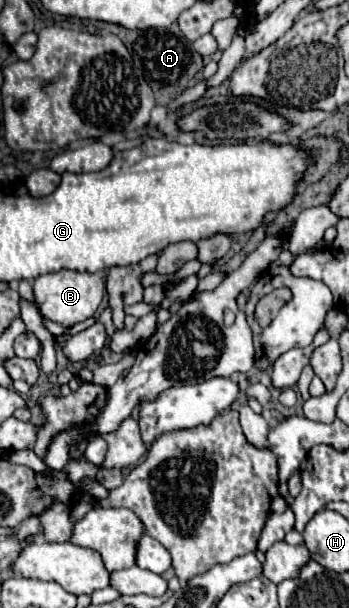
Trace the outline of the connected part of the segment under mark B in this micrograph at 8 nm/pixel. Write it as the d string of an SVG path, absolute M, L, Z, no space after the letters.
M60 270L60 272L38 276L34 280L34 296L36 296L36 304L42 316L46 316L52 322L64 324L64 326L74 326L78 322L84 322L98 310L106 294L104 286L106 282L100 272L88 274L88 272L76 272L76 270Z

